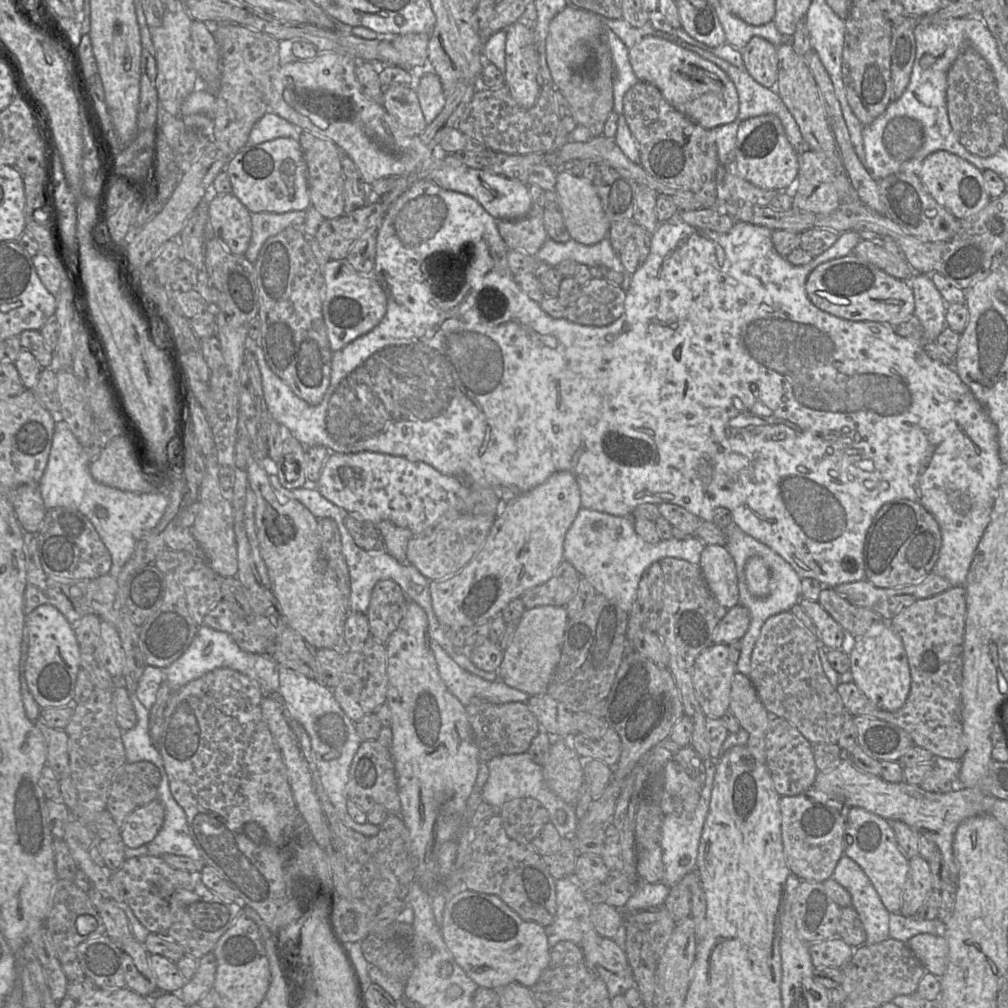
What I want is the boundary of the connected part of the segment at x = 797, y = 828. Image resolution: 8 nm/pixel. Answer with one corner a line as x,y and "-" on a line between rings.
814,788
795,796
781,796
779,806
783,851
790,871
801,880
824,882
832,878
837,863
844,855
845,825
852,806
843,797
815,790

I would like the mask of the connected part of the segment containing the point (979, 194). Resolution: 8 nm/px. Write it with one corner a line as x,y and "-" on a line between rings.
939,150
928,155
917,174
933,199
958,219
975,216
992,199
985,188
982,171
947,151

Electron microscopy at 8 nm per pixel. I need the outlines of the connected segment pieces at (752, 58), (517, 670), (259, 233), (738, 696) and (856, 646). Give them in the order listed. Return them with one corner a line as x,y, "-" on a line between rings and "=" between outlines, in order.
755,36
739,50
744,69
752,78
764,87
774,88
778,78
777,46
762,37
=
546,605
526,609
517,622
511,642
504,649
503,660
498,669
500,679
530,696
546,693
561,657
567,620
565,606
=
304,210
285,213
251,213
252,234
244,256
254,263
265,241
288,227
302,226
306,218
=
736,672
732,678
729,711
737,718
749,738
746,747
758,763
766,764
765,738
770,719
749,676
=
889,622
861,638
848,637
847,647
852,682
880,709
899,710
910,692
911,673
903,643

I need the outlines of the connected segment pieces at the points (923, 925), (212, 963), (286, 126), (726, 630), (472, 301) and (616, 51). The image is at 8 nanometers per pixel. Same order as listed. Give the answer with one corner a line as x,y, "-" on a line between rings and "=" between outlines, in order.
890,913
890,937
904,943
917,934
928,933
936,936
945,936
946,923
938,918
921,920
915,916
904,916
901,913
=
212,951
198,960
198,968
192,979
186,981
185,985
177,993
172,994
175,994
181,998
187,1006
199,1003
201,998
214,988
216,971
217,960
214,952
=
273,112
264,114
253,126
247,144
260,144
281,137
298,140
301,130
=
740,603
727,610
714,633
714,643
729,645
741,640
746,634
751,621
749,610
=
417,179
400,196
398,196
390,203
381,218
381,222
377,230
375,266
372,272
372,276
378,280
386,294
386,313
380,323
371,331
358,337
341,350
333,352
330,385
322,401
318,405
311,405
298,397
290,389
290,387
270,369
265,360
262,348
257,344
256,341
250,341
249,336
246,340
246,350
249,350
249,352
253,353
256,358
258,367
261,372
262,389
269,413
274,420
286,426
305,447
322,445
334,453
372,451
401,456
411,461
425,462
444,474
457,477
466,484
474,484
496,489
503,485
514,485
518,487
522,493
528,492
531,489
543,484
546,480
549,479
551,475
556,472
569,471
573,473
579,484
582,508
579,510
575,520
565,535
563,543
564,560
571,563
578,571
580,576
586,579
598,593
611,599
620,608
628,613
631,611
637,598
637,592
641,578
654,562
659,562
661,559
666,557
674,557
684,559
694,565
699,565
701,553
706,547
706,544
699,537
688,537
684,539
676,538
673,536
671,539
661,540
657,544
649,544
645,542
636,533
633,523
634,510
639,505
645,503
661,504
668,502
677,504
692,514
698,516
703,521
709,522
713,522
714,510
716,508
723,507
729,509
732,513
734,524
736,524
744,533
767,545
775,553
780,555
793,567
801,579
813,578
821,582
825,587
834,588
837,585
843,583
850,583
866,579
864,569
864,543
868,528
874,516
879,511
879,509
888,502
898,499
910,499
922,504
934,516
940,526
942,543
939,557
933,572
949,581
951,586
963,586
966,581
966,577
976,548
991,519
991,513
997,495
998,480
1002,466
998,456
996,430
986,411
975,399
968,387
962,382
954,368
950,369
949,365
943,365
932,360
925,352
925,345
928,343
934,343
939,334
947,327
945,319
947,309
946,302
932,282
930,274
928,276
925,274
914,274
911,278
903,280
913,291
914,315
920,320
923,327
923,334
920,338
906,338
896,335
887,325
890,323
847,320
838,316
834,316
820,310
810,301
806,293
806,281
809,274
818,265
833,259
851,255
856,245
862,240
860,234
856,231
840,233
837,241
825,252
816,256
808,264
795,266
788,262
786,257
783,257
777,253
772,243
772,233
773,231
766,227
753,225
747,222
736,222
728,233
717,233
708,230
701,230
684,222
665,222
660,224
652,234
650,253
643,265
632,275
629,275
625,271
618,254
615,253
609,238
607,237
594,245
584,245
573,239
570,239
565,243
559,243
551,239
547,239
535,255
536,259
540,264
542,264
543,267
556,267
560,262
564,260
573,260
579,264
588,266
590,270
610,269
624,275
624,283
620,286
627,292
626,306
623,315
608,326
581,326
568,322
567,320
554,320
548,317
540,310
539,306
532,302
515,284
513,279
514,275
512,274
507,261
509,248
499,233
497,228
497,219
491,216
479,202
468,195
444,189
429,180
=
602,24
602,31
603,38
607,41
614,63
614,111
618,115
622,115
624,95
632,86
639,82
639,79
635,75
629,61
629,48
606,25

